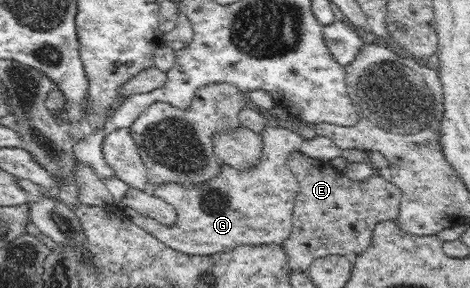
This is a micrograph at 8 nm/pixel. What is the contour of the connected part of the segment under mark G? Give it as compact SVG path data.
M284 125L281 128L268 127L260 136L265 146L260 154L261 162L254 168L242 172L222 164L217 178L204 187L184 187L176 183L157 187L155 196L175 208L173 224L146 218L133 208L123 207L124 213L153 238L186 255L218 255L245 245L282 246L292 232L294 201L299 193L299 183L287 162L292 154L300 152L305 140Z

